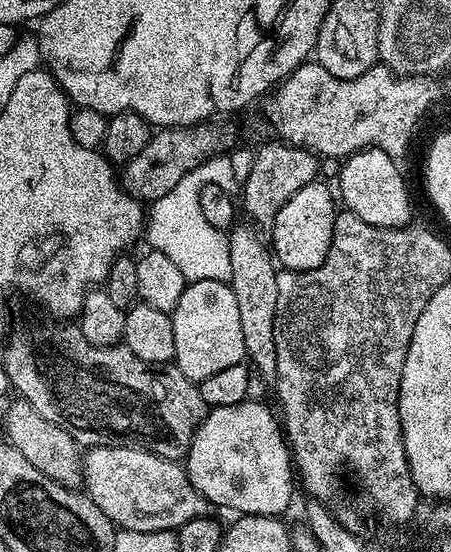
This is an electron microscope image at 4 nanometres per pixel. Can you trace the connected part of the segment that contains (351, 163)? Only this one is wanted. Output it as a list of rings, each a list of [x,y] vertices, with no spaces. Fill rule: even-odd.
[[[376,148],[371,150],[358,150],[356,154],[349,155],[348,158],[344,159],[340,163],[341,166],[341,194],[339,190],[339,198],[341,201],[341,198],[343,201],[344,209],[349,210],[352,212],[355,216],[359,216],[359,220],[367,220],[367,224],[375,224],[379,228],[397,228],[398,226],[408,226],[410,225],[411,219],[409,218],[413,214],[413,206],[411,203],[409,203],[409,190],[407,187],[405,187],[405,178],[403,175],[401,175],[401,170],[398,165],[398,163],[393,159],[390,154],[387,152],[383,152],[382,150],[378,150]]]

